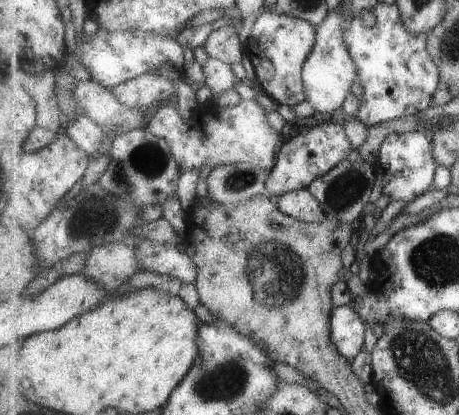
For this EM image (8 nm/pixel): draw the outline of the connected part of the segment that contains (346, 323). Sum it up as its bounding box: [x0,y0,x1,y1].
[333,305,366,360]

